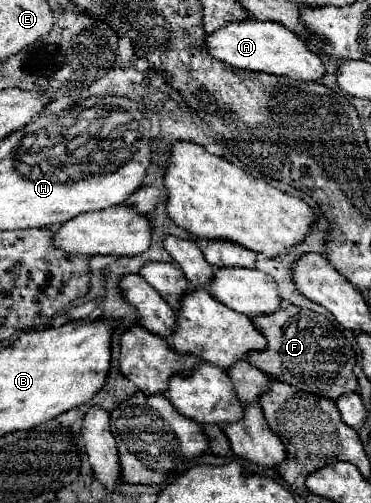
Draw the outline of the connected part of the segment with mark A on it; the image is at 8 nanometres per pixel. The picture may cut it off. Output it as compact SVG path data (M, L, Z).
M249 18L243 22L225 24L225 28L219 28L219 32L205 36L205 46L215 60L221 60L233 68L259 70L277 76L289 76L295 80L319 80L325 72L321 58L307 48L301 36L271 20L259 22L255 18Z

